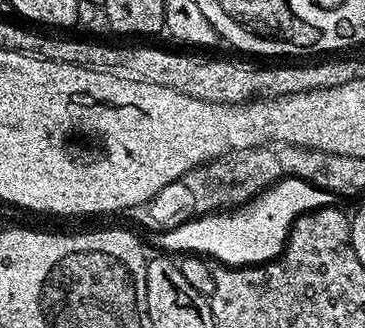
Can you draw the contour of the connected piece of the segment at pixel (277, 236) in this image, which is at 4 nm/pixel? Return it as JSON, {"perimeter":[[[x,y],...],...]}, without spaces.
{"perimeter":[[[287,176],[273,182],[259,196],[234,210],[193,217],[170,229],[151,230],[147,234],[147,244],[170,255],[203,256],[223,265],[264,264],[283,252],[288,232],[297,218],[311,210],[329,208],[335,201],[335,194],[328,189],[314,186],[298,177]]]}

